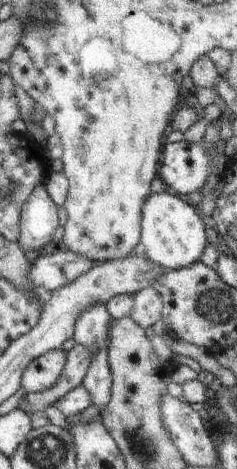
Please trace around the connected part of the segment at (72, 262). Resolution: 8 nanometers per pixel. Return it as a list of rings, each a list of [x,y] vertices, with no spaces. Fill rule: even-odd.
[[[62,248],[51,256],[34,255],[30,263],[29,282],[52,292],[71,284],[97,264],[95,260]]]

